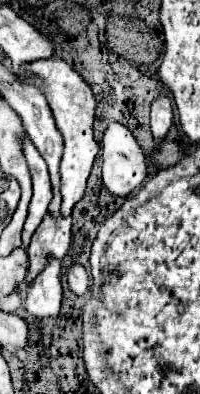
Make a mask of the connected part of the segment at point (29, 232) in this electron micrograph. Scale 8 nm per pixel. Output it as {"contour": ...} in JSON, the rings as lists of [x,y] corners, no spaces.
{"contour":[[[25,140],[25,156],[27,164],[31,168],[31,178],[33,178],[33,198],[29,204],[29,216],[23,226],[23,248],[27,250],[27,244],[37,230],[37,226],[43,222],[43,218],[49,212],[49,204],[53,200],[53,188],[47,172],[47,164],[41,158],[41,154],[35,150],[31,140]]]}

